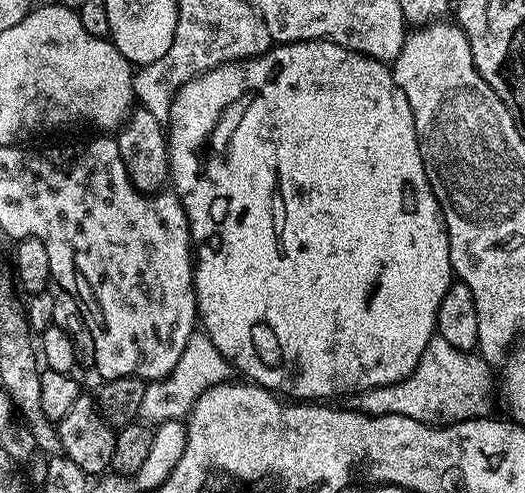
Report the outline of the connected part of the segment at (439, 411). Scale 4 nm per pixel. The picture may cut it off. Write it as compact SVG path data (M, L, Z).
M437 334L420 355L418 366L407 378L399 380L397 384L359 393L358 408L368 416L402 414L433 426L483 420L493 415L492 395L498 392L497 381L496 384L492 381L492 372L493 365L487 364L479 354L458 350Z

